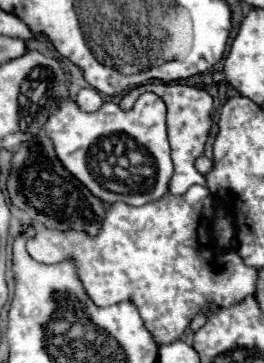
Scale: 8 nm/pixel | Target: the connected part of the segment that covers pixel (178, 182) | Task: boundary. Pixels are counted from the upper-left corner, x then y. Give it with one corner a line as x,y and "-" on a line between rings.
150,83
150,85
142,85
142,87
134,87
130,89
122,101
120,107
124,111
128,111
136,99
146,93
152,91
156,93
168,109
168,117
166,117
166,127
168,127
168,141
170,141
170,149
172,149
172,161
174,161
174,175
170,181
170,193
172,195
182,195
188,187
192,185
206,185
206,179
202,173
196,171
194,161
204,153
204,145
208,141
208,133
212,127
212,97
204,91
204,89
196,89
190,85
180,85
180,83

